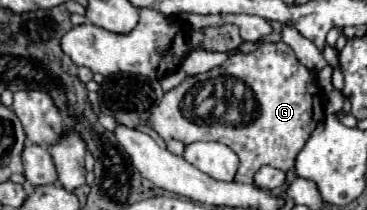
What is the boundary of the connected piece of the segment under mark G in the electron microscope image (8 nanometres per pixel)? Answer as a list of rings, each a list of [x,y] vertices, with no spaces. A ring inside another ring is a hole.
[[[262,44],[256,52],[230,56],[222,68],[210,70],[210,74],[186,76],[182,84],[166,92],[162,102],[156,106],[152,128],[164,140],[172,138],[184,144],[214,140],[230,146],[240,158],[238,176],[234,180],[250,184],[252,176],[264,164],[284,172],[290,170],[296,152],[300,152],[304,140],[308,140],[322,120],[322,104],[318,104],[318,116],[314,114],[314,104],[322,94],[316,80],[314,84],[312,80],[312,72],[308,74],[308,68],[298,62],[288,44]],[[242,98],[244,104],[240,104]]]

